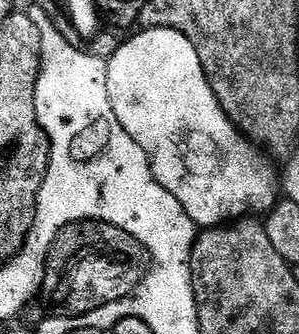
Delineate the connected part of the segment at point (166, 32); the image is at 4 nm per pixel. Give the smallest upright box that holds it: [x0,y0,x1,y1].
[107,28,277,227]

